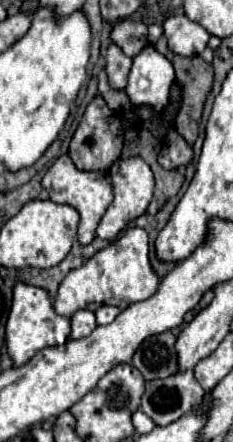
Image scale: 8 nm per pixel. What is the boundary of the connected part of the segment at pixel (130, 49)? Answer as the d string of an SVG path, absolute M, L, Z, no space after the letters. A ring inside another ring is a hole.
M129 18L119 20L111 28L111 40L129 56L137 56L149 42L147 42L147 26L143 22L133 22Z

